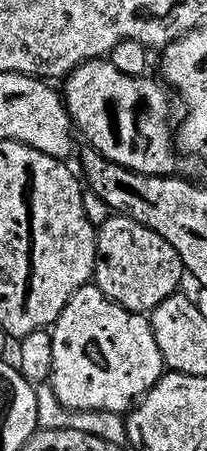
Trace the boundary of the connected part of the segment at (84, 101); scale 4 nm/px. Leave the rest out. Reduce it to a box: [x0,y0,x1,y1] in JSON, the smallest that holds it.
[65,60,158,166]

